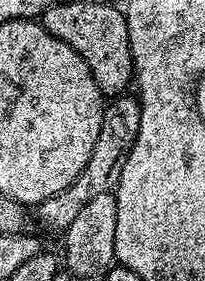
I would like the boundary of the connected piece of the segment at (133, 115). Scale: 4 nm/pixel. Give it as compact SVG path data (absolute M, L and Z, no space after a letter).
M118 96L105 103L100 136L92 148L92 156L84 172L80 172L80 176L76 176L76 180L72 180L72 184L68 184L64 192L56 192L56 196L38 203L36 213L48 229L65 232L72 224L72 220L75 220L76 216L83 211L84 204L95 199L97 195L111 192L117 187L120 172L124 172L124 164L128 160L128 152L132 152L132 144L136 144L136 132L140 132L141 106L137 97L126 97Z

